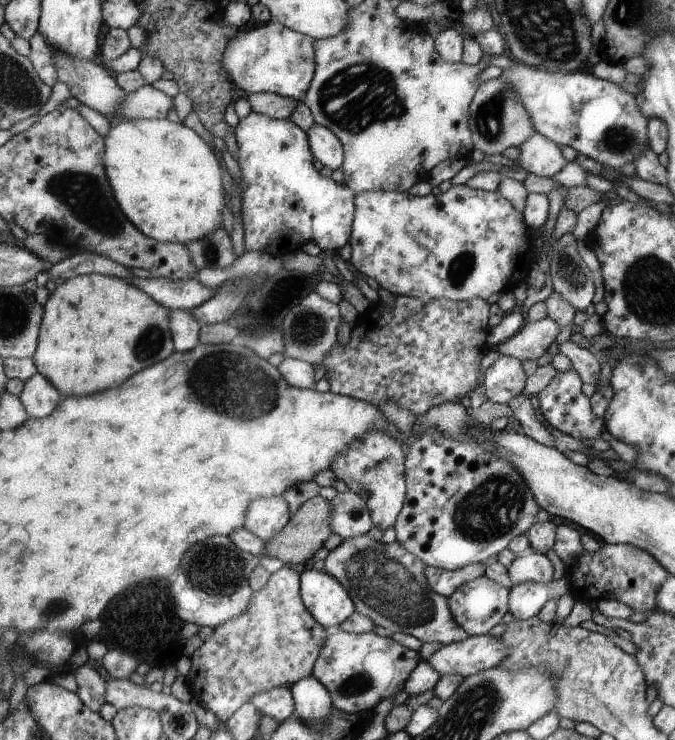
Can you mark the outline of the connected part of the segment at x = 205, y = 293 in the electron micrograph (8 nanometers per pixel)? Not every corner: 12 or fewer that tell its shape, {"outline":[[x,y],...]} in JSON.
{"outline":[[132,278],[169,310],[192,310],[218,292],[198,279]]}

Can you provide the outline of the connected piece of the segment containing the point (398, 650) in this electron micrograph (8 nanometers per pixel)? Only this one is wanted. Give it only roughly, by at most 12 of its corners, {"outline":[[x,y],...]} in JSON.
{"outline":[[330,631],[312,675],[334,708],[402,692],[418,651],[372,631]]}

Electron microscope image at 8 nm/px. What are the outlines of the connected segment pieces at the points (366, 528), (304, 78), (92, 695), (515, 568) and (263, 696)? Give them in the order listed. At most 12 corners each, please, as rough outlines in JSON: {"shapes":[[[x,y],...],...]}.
{"shapes":[[[355,492],[331,501],[330,528],[343,539],[368,534],[369,505]],[[272,20],[238,30],[222,68],[246,94],[302,102],[311,36]],[[90,660],[74,676],[76,694],[90,710],[98,713],[107,702],[107,684]],[[533,551],[507,567],[512,584],[546,584],[554,576],[547,555]],[[289,686],[260,692],[250,700],[279,723],[294,712]]]}

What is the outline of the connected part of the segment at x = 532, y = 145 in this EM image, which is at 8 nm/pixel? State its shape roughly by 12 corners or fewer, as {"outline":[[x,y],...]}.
{"outline":[[540,133],[519,146],[527,173],[556,176],[568,161],[560,145]]}

